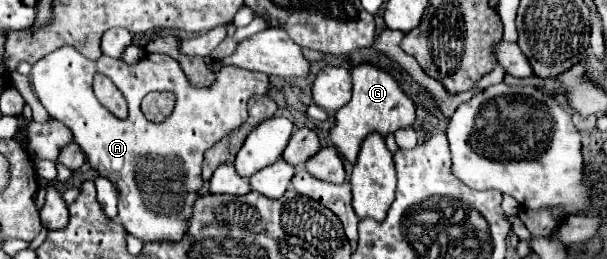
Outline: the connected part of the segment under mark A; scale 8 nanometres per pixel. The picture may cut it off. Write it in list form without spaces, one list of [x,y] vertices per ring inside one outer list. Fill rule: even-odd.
[[[76,50],[50,52],[30,72],[32,88],[46,112],[72,130],[90,166],[118,188],[118,220],[126,232],[142,242],[180,240],[202,186],[200,166],[204,152],[246,122],[250,96],[270,94],[270,78],[262,72],[220,64],[214,76],[214,86],[202,88],[192,84],[168,54],[146,54],[138,64],[102,56],[92,64]],[[94,72],[108,72],[108,78],[124,92],[128,102],[126,120],[118,120],[96,100],[92,92]],[[152,90],[168,90],[176,96],[174,112],[160,124],[148,122],[140,112],[142,98]]]

